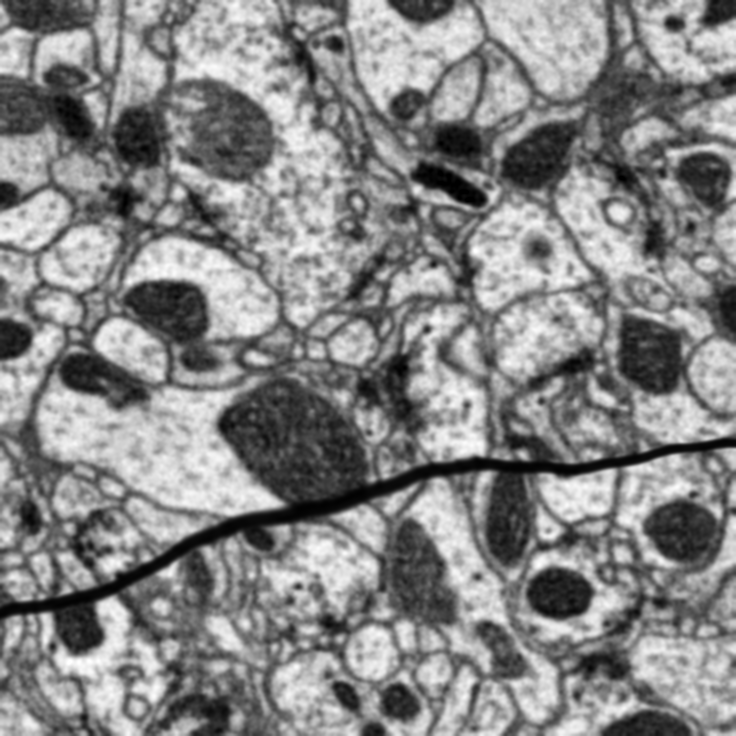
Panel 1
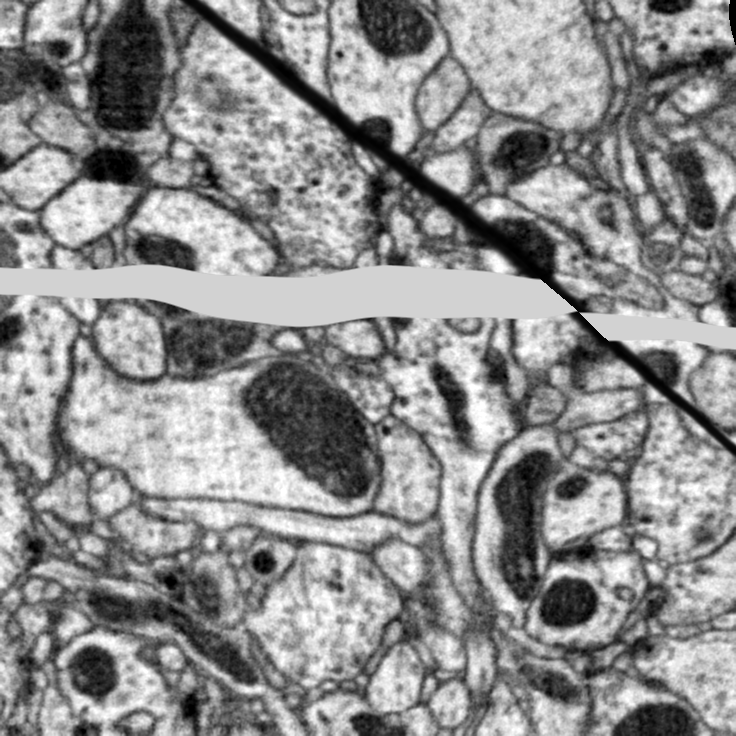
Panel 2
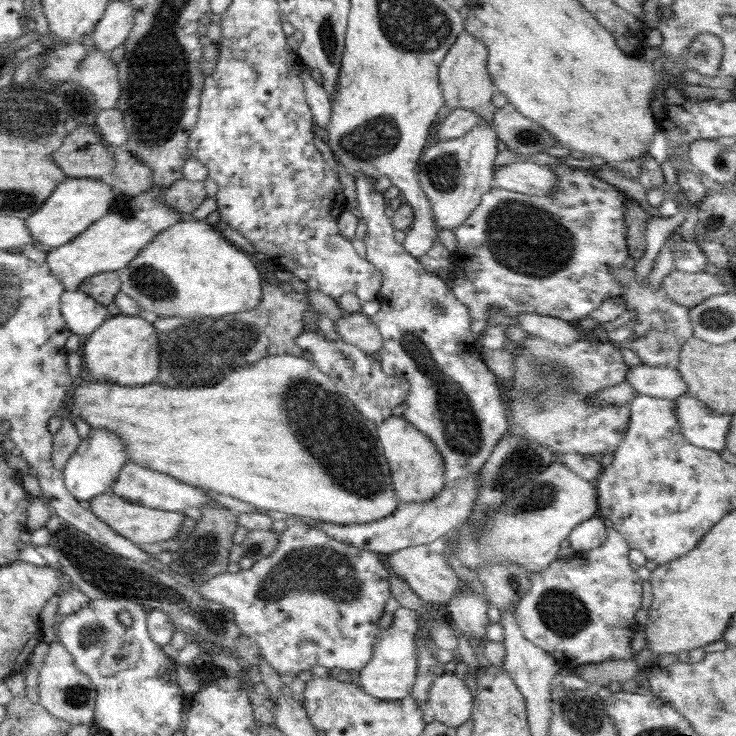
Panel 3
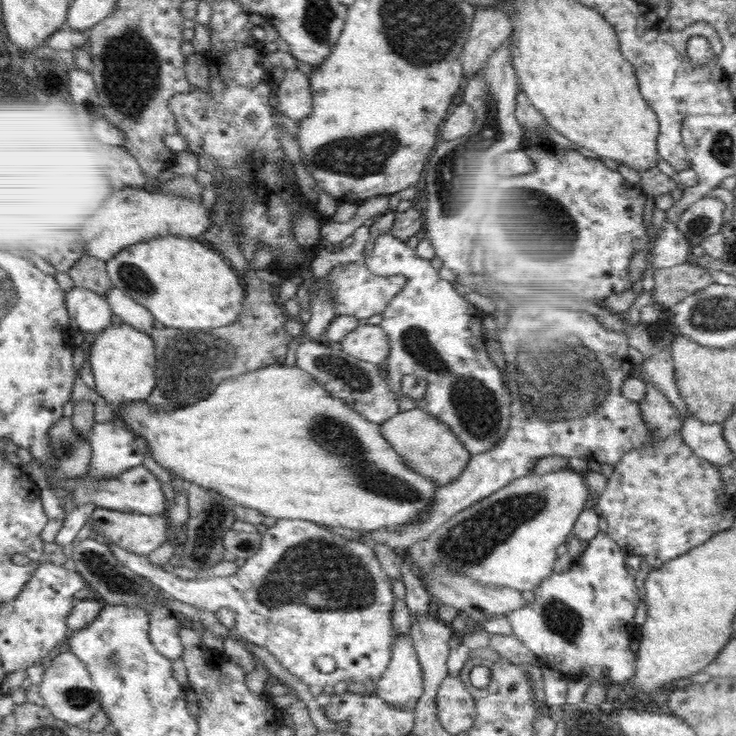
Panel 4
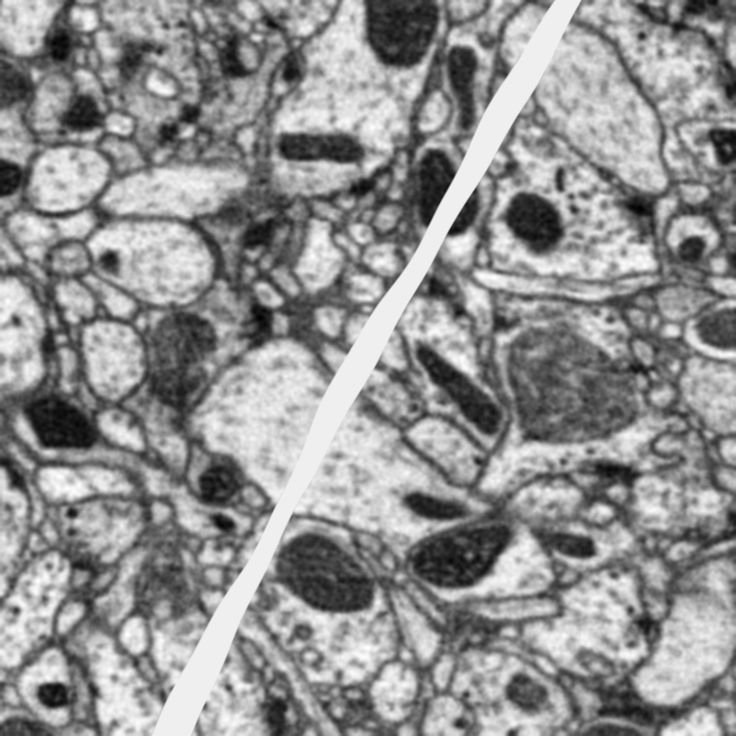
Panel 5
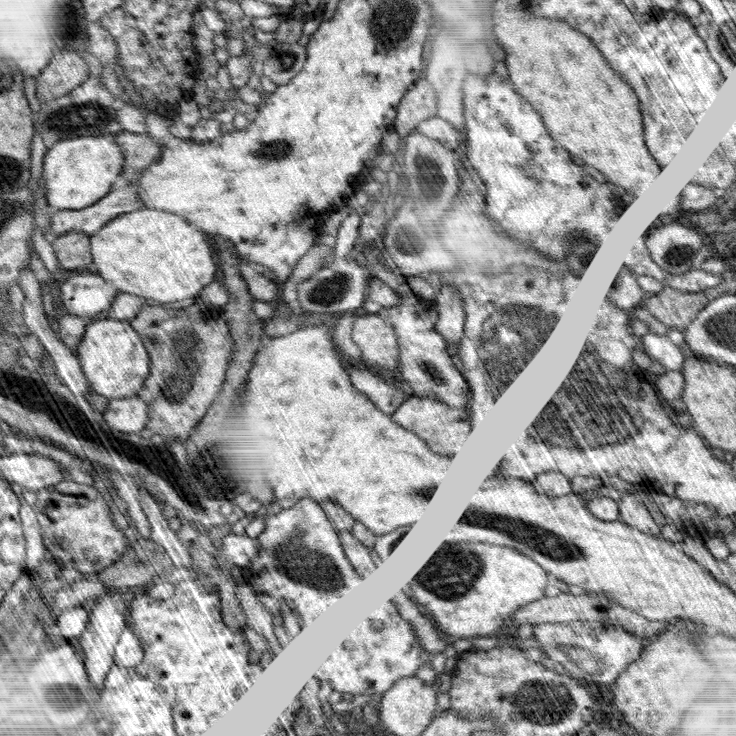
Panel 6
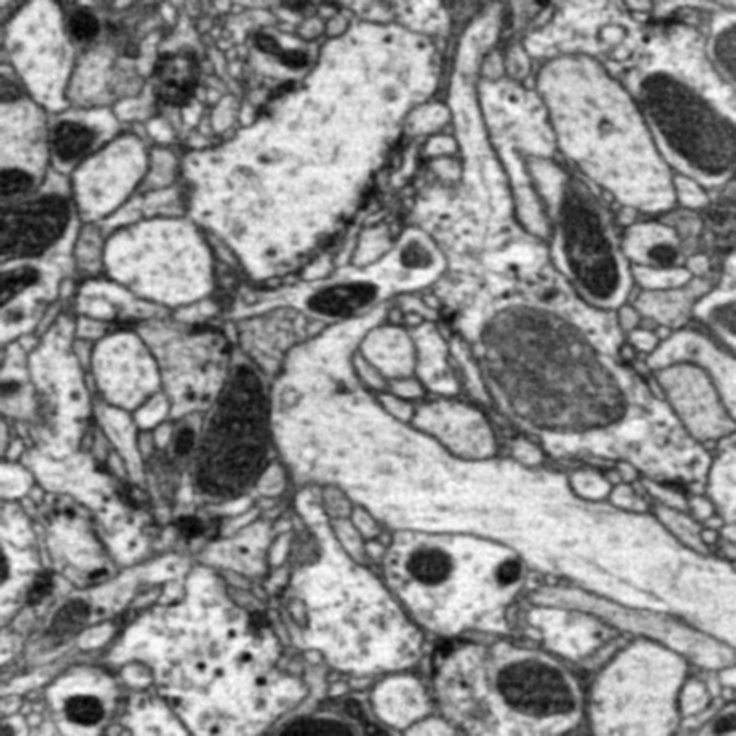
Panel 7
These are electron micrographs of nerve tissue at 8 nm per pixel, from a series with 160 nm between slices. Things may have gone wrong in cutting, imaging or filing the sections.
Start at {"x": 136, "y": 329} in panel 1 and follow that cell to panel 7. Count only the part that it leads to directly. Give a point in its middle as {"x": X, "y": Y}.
{"x": 126, "y": 374}

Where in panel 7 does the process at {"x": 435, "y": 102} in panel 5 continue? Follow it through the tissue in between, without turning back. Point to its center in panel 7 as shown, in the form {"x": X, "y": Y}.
{"x": 433, "y": 118}

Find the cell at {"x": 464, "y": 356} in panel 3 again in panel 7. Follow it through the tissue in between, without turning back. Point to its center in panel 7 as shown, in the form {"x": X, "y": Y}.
{"x": 432, "y": 370}

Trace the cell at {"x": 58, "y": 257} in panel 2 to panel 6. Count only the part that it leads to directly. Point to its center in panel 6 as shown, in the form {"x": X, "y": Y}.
{"x": 86, "y": 293}

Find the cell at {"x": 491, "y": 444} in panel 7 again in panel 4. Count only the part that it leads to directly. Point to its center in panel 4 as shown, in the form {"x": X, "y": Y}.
{"x": 429, "y": 447}

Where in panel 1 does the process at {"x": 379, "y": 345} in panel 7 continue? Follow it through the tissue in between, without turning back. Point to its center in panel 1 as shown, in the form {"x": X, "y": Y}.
{"x": 356, "y": 344}

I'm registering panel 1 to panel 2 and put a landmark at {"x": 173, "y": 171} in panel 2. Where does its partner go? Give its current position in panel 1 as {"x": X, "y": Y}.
{"x": 174, "y": 208}

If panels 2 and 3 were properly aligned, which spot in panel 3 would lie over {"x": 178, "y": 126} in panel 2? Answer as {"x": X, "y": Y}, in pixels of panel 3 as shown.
{"x": 190, "y": 156}

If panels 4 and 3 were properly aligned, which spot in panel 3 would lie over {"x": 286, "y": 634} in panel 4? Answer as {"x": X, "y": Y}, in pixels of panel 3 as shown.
{"x": 274, "y": 627}

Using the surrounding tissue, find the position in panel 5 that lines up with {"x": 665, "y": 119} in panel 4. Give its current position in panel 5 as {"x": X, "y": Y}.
{"x": 667, "y": 125}

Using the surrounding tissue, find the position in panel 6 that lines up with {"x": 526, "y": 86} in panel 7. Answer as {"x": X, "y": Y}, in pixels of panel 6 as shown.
{"x": 502, "y": 66}

